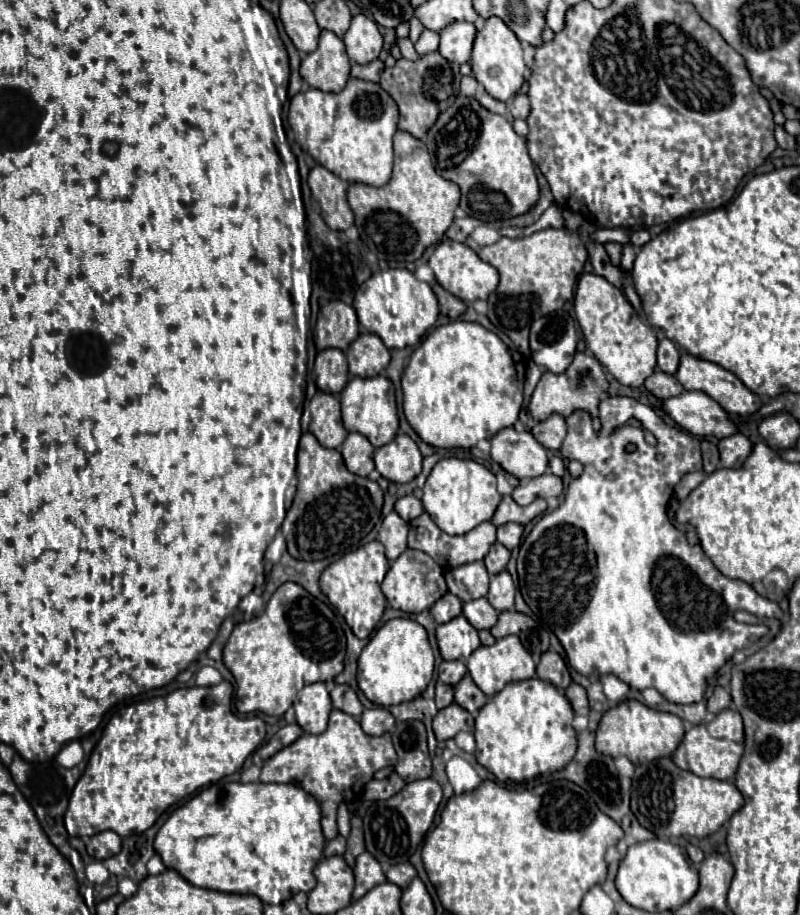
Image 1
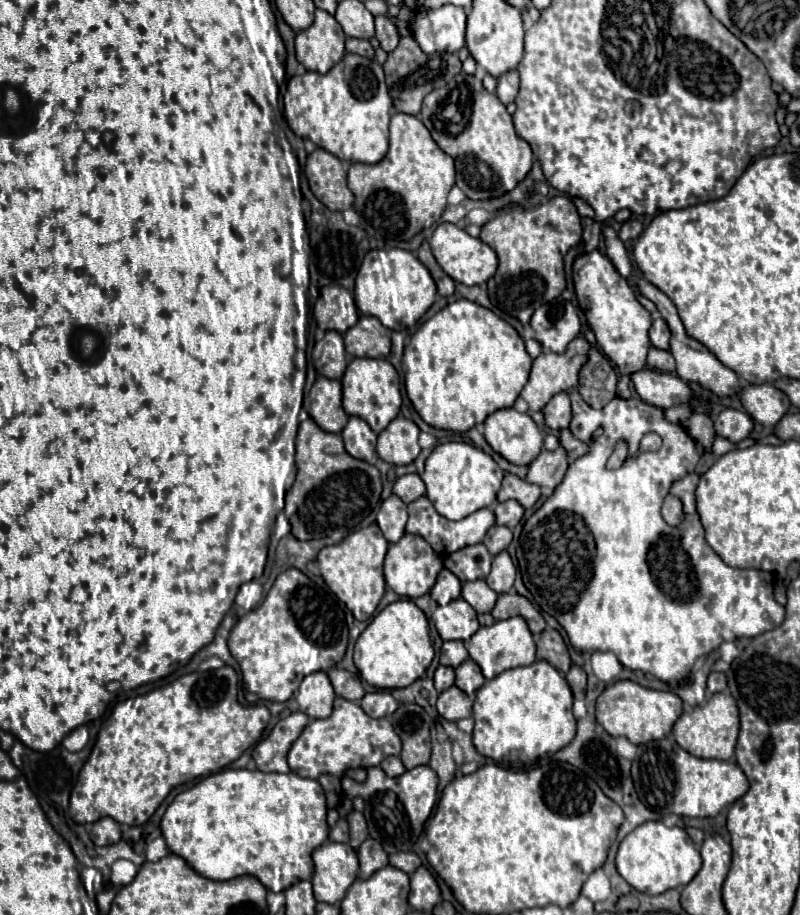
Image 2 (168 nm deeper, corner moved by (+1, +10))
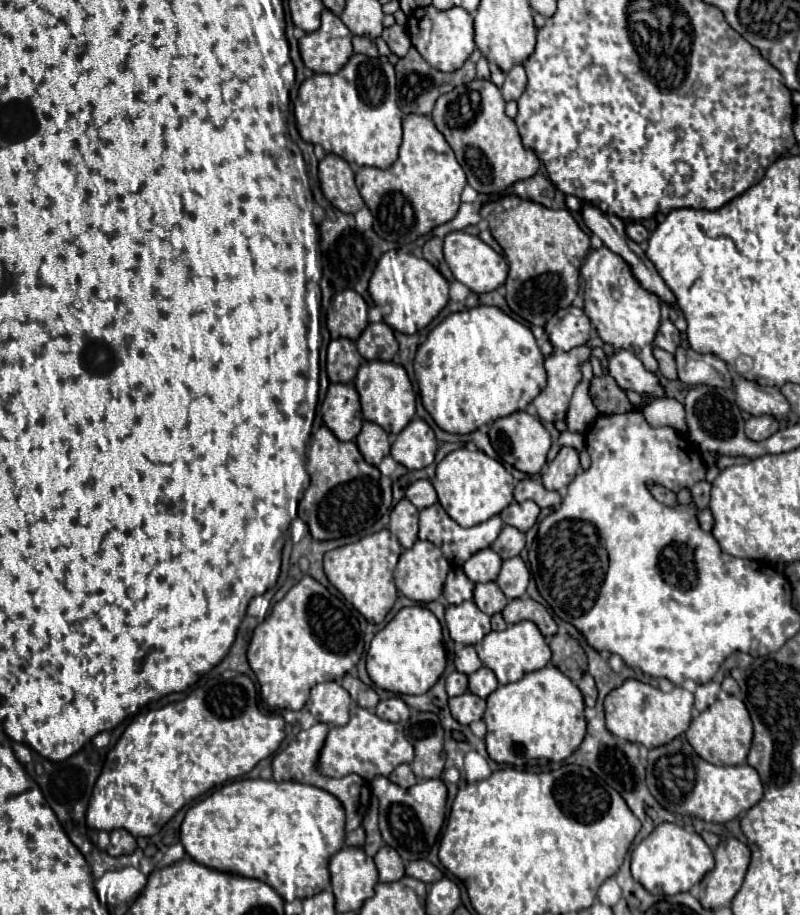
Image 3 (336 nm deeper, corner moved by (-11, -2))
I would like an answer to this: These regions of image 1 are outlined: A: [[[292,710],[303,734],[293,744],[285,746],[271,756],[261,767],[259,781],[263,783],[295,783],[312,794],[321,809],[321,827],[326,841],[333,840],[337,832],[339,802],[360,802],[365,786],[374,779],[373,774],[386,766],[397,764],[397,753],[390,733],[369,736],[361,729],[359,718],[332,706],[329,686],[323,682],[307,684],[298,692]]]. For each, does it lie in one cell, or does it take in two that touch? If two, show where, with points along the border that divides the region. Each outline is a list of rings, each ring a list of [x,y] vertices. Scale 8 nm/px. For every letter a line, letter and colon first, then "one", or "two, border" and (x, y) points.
A: two, border (333, 708), (329, 712), (327, 725), (321, 733), (304, 733)

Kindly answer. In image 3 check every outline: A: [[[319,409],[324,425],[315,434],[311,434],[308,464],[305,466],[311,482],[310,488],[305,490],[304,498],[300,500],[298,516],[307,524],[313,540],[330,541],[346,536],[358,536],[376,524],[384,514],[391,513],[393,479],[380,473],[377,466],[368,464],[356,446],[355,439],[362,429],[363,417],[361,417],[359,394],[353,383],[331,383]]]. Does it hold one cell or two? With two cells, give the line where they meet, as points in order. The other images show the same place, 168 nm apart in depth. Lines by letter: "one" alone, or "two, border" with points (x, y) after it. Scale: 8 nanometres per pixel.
A: two, border (324, 425), (338, 439), (354, 441)

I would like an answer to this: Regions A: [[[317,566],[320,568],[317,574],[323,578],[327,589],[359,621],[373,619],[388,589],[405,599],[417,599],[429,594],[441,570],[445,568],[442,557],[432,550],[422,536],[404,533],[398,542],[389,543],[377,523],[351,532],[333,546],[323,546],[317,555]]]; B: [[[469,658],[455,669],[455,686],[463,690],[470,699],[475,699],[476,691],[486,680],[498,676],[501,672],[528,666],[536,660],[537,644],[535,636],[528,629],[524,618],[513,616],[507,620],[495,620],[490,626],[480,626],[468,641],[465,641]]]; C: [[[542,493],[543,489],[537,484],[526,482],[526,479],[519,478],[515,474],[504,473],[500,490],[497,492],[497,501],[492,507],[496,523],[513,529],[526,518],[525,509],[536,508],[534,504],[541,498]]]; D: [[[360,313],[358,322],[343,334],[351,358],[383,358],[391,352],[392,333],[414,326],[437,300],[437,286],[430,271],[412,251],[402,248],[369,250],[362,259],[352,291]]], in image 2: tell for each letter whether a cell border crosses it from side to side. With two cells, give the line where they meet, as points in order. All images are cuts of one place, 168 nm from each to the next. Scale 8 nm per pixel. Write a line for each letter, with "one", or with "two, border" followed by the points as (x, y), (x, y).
A: two, border (389, 543), (382, 564), (382, 572), (387, 589)
B: two, border (469, 658), (478, 666), (485, 680)
C: two, border (497, 501), (512, 498), (525, 508)
D: two, border (360, 314), (374, 315), (393, 332)

